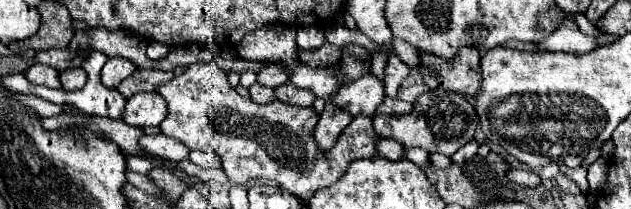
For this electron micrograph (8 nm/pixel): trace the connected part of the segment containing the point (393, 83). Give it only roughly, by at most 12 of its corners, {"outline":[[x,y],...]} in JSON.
{"outline":[[395,54],[385,66],[385,94],[395,98],[409,66]]}

